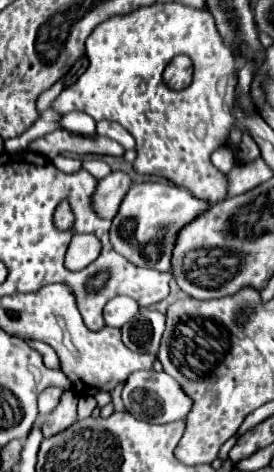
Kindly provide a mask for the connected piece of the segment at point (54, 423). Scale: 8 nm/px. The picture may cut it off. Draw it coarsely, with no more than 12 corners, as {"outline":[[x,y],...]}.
{"outline":[[64,392],[56,410],[42,422],[44,438],[76,422],[78,396]]}

